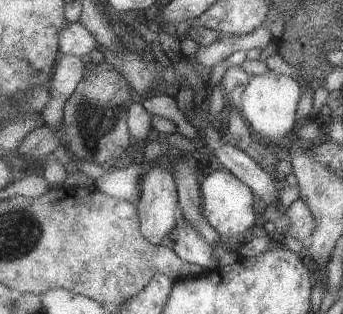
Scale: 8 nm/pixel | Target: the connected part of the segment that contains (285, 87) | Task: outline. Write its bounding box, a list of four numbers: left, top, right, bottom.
[239,70,302,144]

